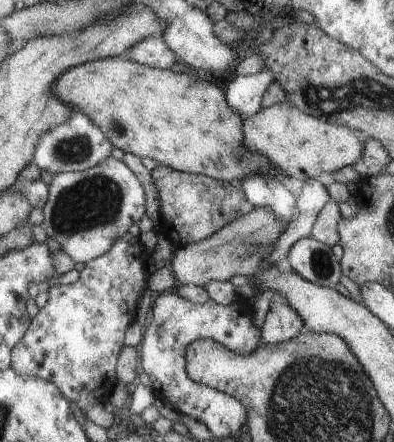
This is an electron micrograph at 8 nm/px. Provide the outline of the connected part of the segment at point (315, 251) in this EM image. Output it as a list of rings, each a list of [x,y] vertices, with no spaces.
[[[311,236],[298,239],[287,257],[295,272],[317,285],[333,288],[341,279],[342,267],[333,250]]]

